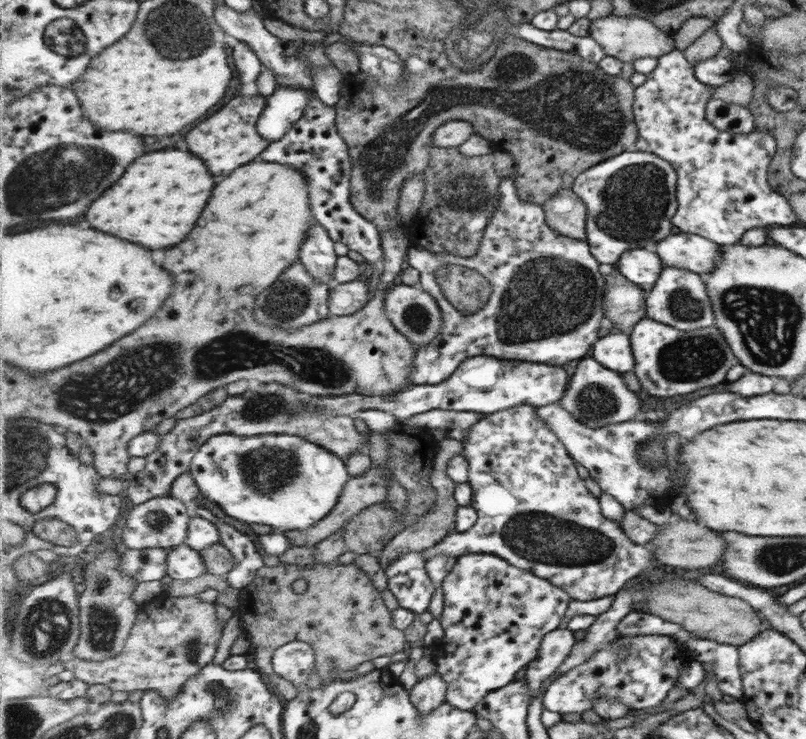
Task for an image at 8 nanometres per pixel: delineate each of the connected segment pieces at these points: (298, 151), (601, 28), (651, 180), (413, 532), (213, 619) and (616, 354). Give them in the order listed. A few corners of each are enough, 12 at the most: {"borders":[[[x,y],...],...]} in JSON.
{"borders":[[[314,93],[261,160],[302,170],[312,213],[369,265],[380,230],[352,204],[353,166],[335,107]],[[611,13],[590,35],[623,63],[658,60],[670,35],[638,16]],[[624,151],[576,178],[602,267],[657,250],[676,174]],[[439,442],[432,486],[438,499],[417,524],[394,536],[381,554],[393,561],[439,545],[455,532],[456,483],[449,462],[464,442]],[[198,595],[151,602],[115,662],[65,668],[112,693],[171,701],[223,636]],[[609,332],[591,356],[603,366],[631,372],[636,358],[629,332]]]}

